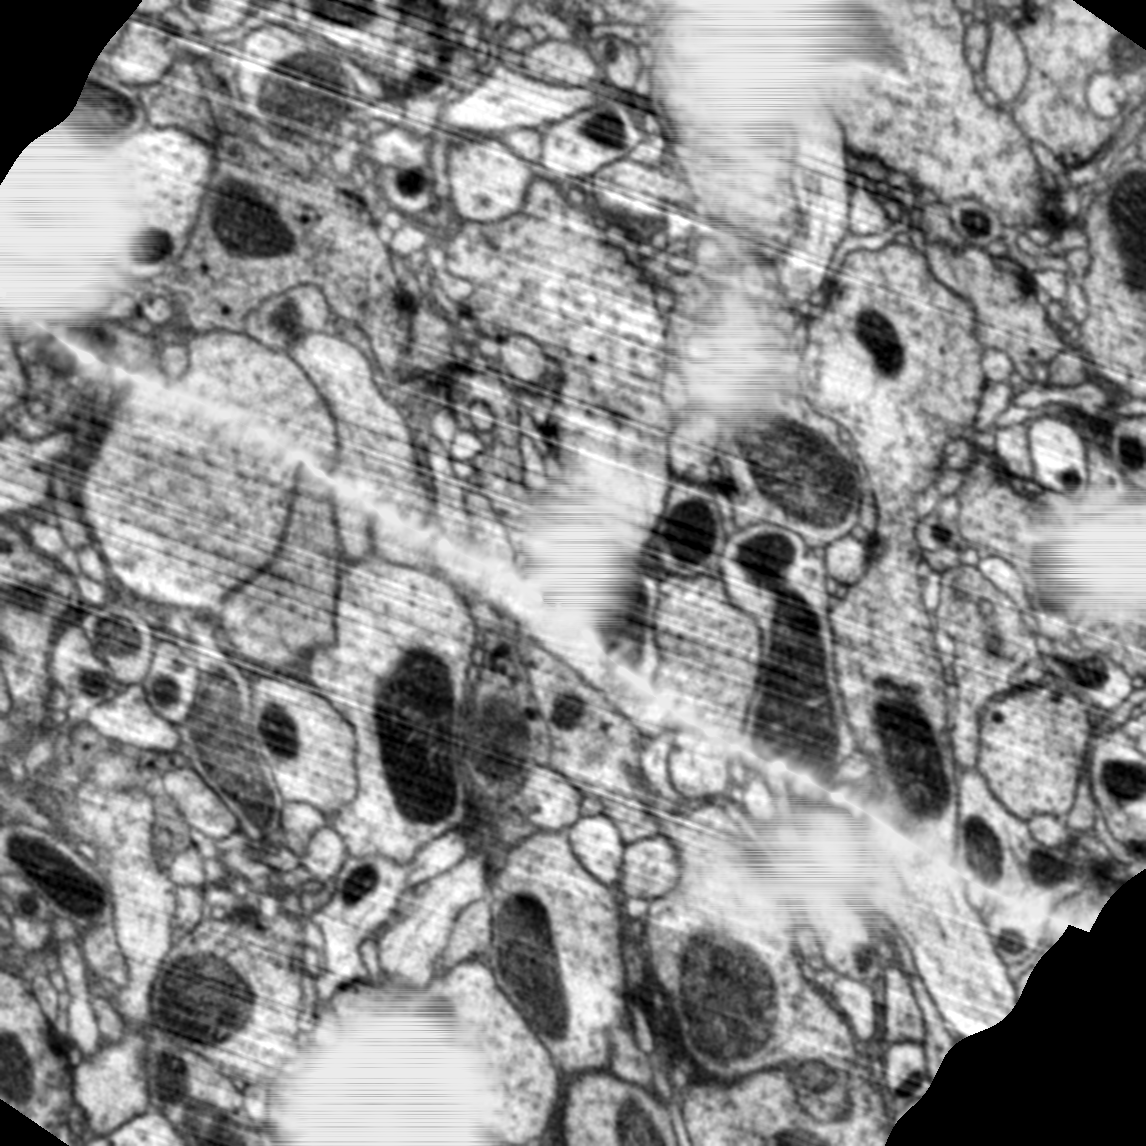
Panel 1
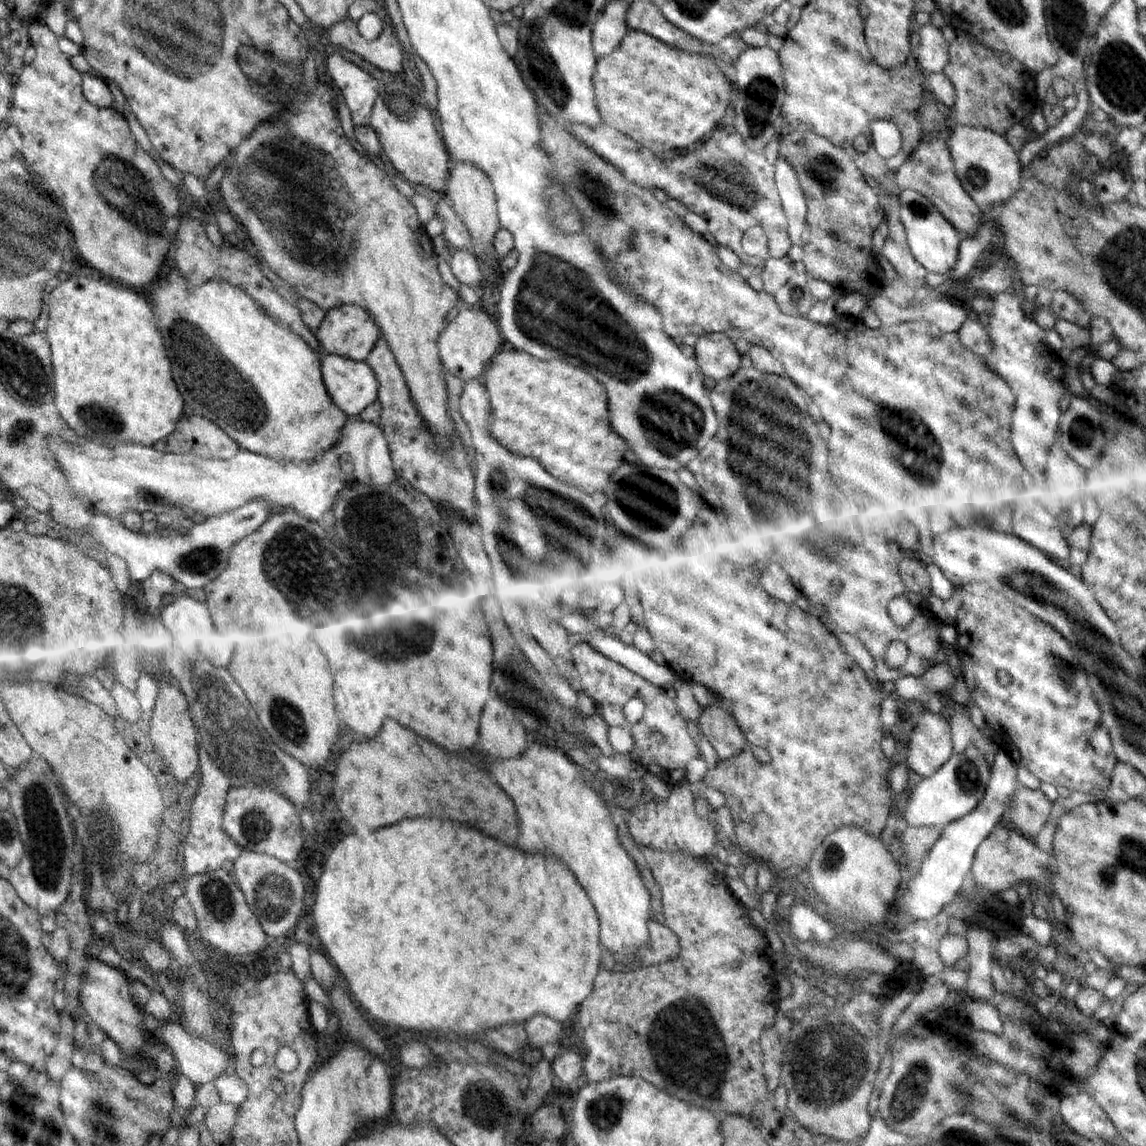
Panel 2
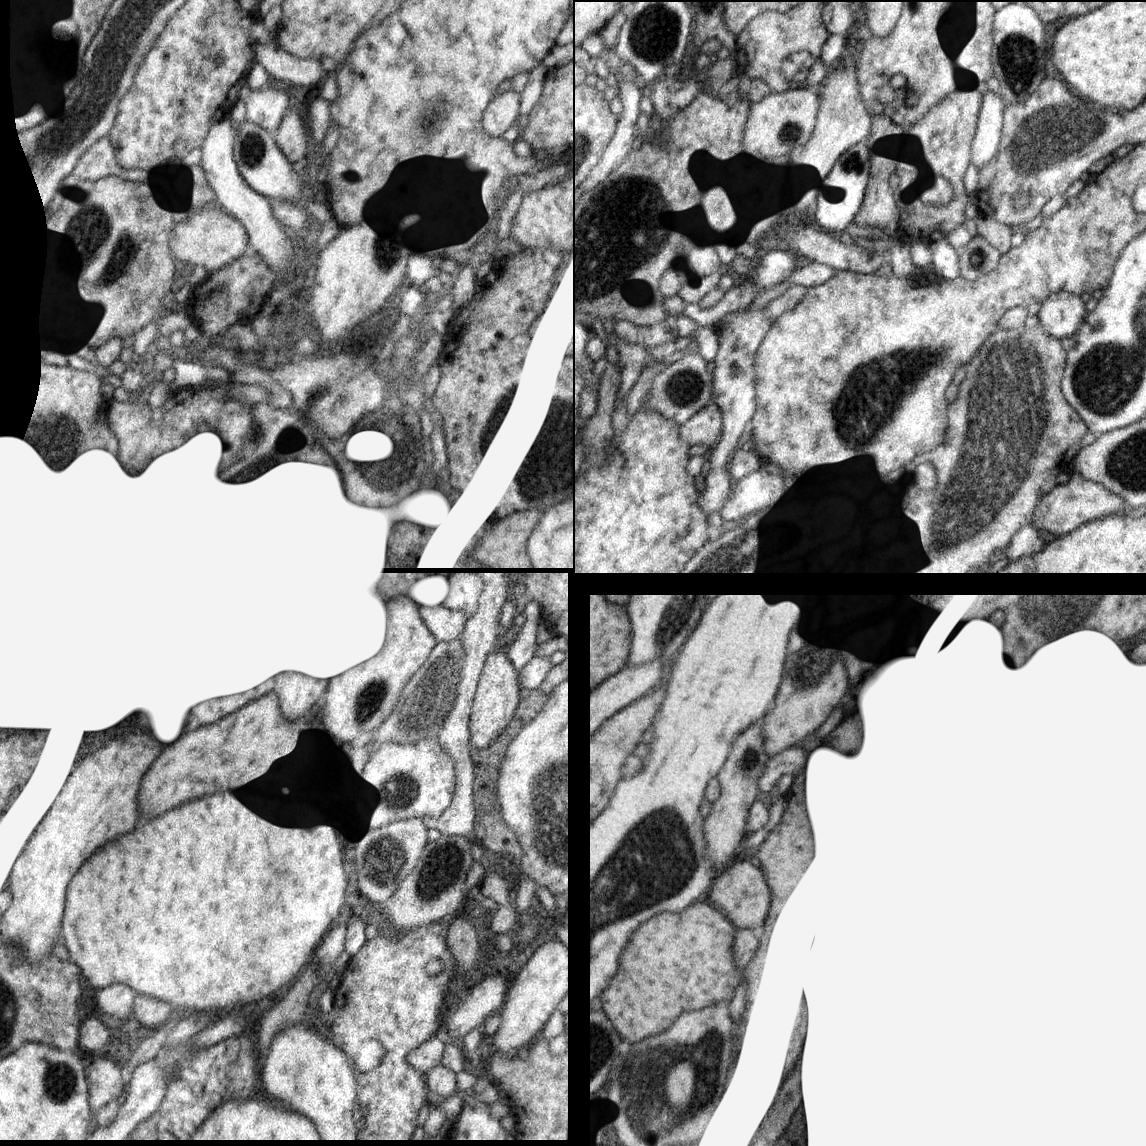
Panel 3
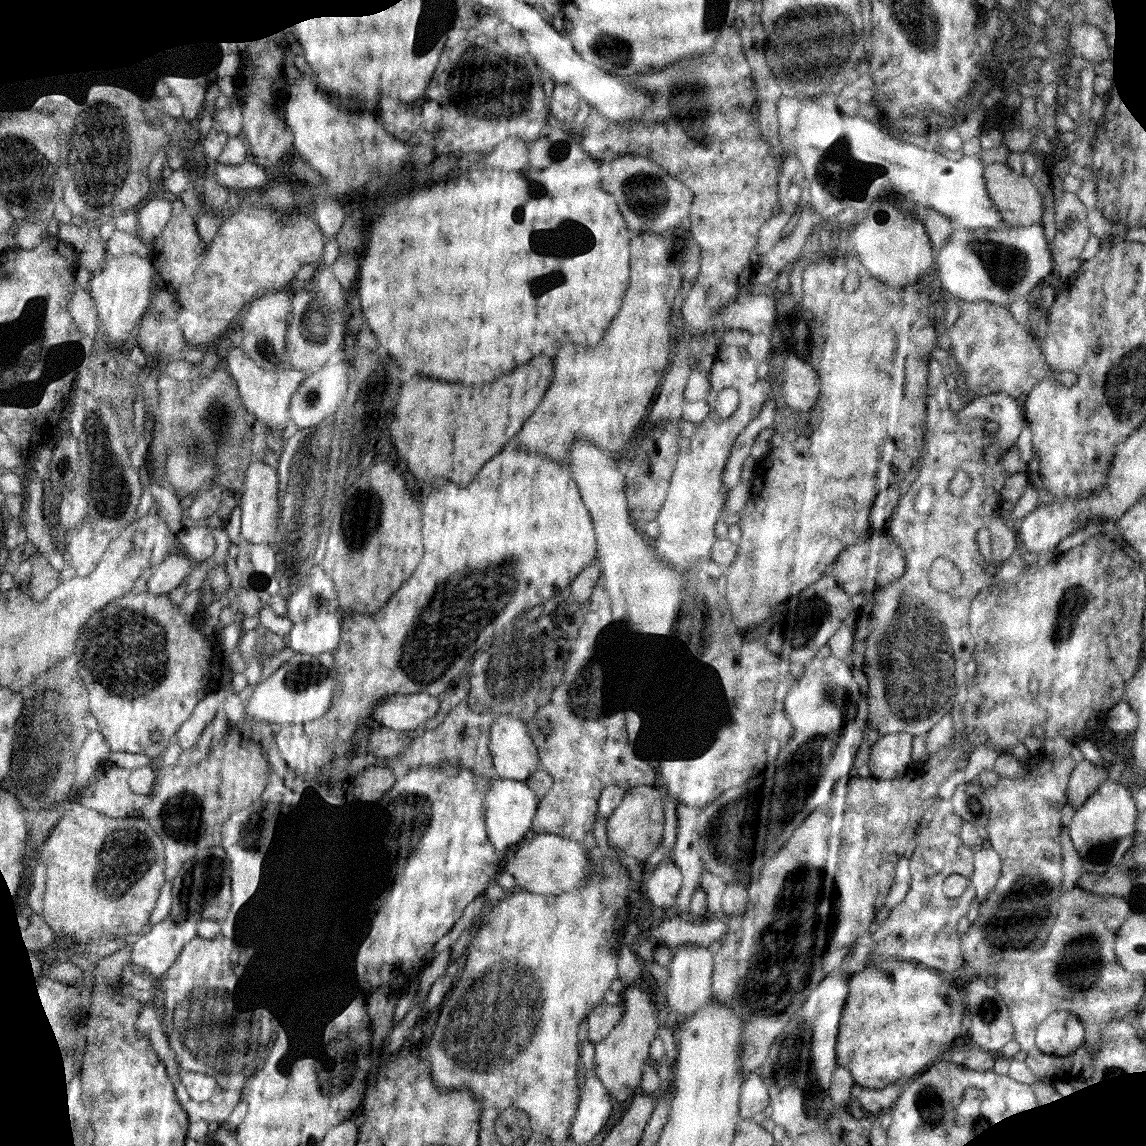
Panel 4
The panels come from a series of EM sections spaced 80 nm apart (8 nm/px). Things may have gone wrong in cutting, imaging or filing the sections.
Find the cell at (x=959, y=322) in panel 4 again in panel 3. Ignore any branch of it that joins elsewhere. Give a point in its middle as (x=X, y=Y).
(x=290, y=138)

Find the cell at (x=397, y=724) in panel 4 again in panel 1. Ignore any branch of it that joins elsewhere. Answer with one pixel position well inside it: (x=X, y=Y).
(x=367, y=889)

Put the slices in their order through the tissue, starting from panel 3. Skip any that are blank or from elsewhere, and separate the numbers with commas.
3, 2, 1, 4

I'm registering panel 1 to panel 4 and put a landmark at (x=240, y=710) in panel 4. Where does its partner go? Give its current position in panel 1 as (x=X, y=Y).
(x=330, y=967)

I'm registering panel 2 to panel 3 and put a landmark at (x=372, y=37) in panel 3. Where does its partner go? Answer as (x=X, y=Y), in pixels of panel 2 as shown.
(x=850, y=656)

